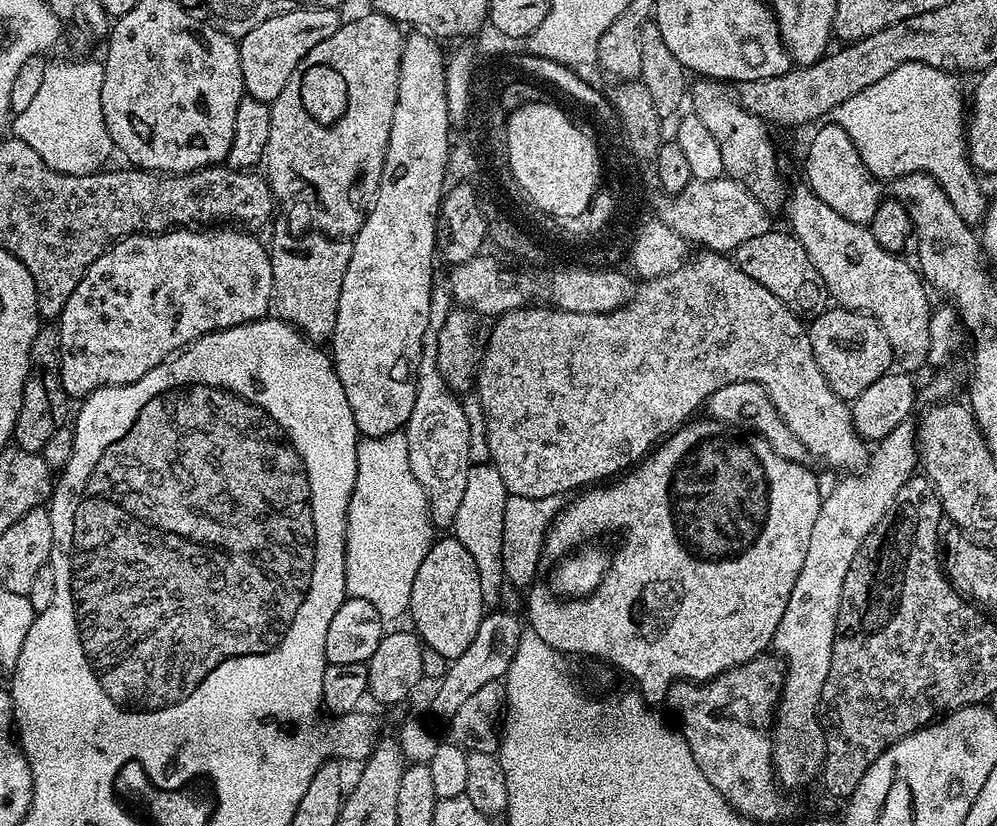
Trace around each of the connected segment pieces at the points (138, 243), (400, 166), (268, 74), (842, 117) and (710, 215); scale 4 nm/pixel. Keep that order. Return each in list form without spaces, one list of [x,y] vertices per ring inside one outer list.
[[[188,226],[173,228],[166,232],[155,234],[137,234],[126,236],[123,240],[116,241],[107,252],[100,255],[86,270],[82,282],[70,294],[64,309],[58,317],[60,330],[60,381],[64,387],[64,393],[69,398],[83,398],[99,388],[108,388],[111,384],[133,384],[143,378],[154,366],[158,366],[163,360],[169,359],[173,354],[188,347],[192,341],[205,336],[208,332],[214,332],[225,322],[227,327],[233,328],[239,324],[245,324],[251,320],[262,320],[269,315],[274,304],[272,291],[272,257],[269,249],[264,248],[256,241],[257,237],[247,230],[241,230],[236,226],[204,226],[199,230],[193,230]]]
[[[413,31],[411,35],[405,39],[402,58],[400,59],[398,102],[394,106],[394,122],[390,126],[390,142],[386,150],[386,162],[382,170],[380,188],[376,191],[371,208],[368,209],[368,217],[365,218],[363,226],[356,231],[355,237],[351,241],[350,266],[346,266],[346,274],[342,278],[342,294],[338,298],[338,318],[334,322],[334,330],[330,337],[332,366],[342,382],[342,390],[346,390],[346,402],[350,402],[350,410],[354,414],[356,431],[364,438],[389,436],[391,432],[401,431],[408,423],[410,410],[414,410],[416,374],[420,370],[420,355],[424,352],[424,335],[430,322],[430,294],[434,287],[434,281],[432,281],[432,259],[435,258],[436,260],[438,256],[436,225],[440,217],[440,203],[446,191],[446,183],[444,184],[448,170],[445,165],[445,161],[448,159],[448,151],[444,146],[444,119],[448,117],[448,103],[446,102],[446,90],[444,89],[446,55],[444,56],[443,50],[440,49],[441,41],[439,39],[418,31]]]
[[[309,6],[283,12],[269,15],[268,19],[254,26],[254,30],[238,40],[245,93],[265,102],[276,100],[278,94],[282,94],[298,62],[302,62],[302,58],[306,58],[306,54],[310,54],[318,42],[330,38],[330,34],[338,31],[342,23],[342,17],[339,16],[341,13],[334,8]]]
[[[903,64],[886,74],[886,78],[874,82],[874,86],[866,86],[866,90],[842,102],[830,116],[835,124],[846,130],[850,142],[854,142],[869,176],[880,182],[896,182],[911,172],[925,172],[927,176],[935,178],[942,190],[946,190],[946,198],[954,202],[954,210],[958,210],[965,220],[980,200],[980,184],[976,181],[977,173],[968,162],[962,120],[960,124],[960,115],[965,115],[966,108],[960,105],[960,84],[956,80],[959,79],[953,73],[940,68],[925,64]]]
[[[693,180],[686,185],[684,191],[675,193],[669,200],[672,201],[662,211],[664,223],[689,245],[700,244],[696,246],[710,252],[735,253],[736,248],[746,242],[746,238],[758,238],[758,234],[766,234],[773,227],[772,220],[768,217],[771,216],[769,209],[764,208],[762,202],[758,202],[758,198],[751,196],[747,188],[743,188],[736,180]]]

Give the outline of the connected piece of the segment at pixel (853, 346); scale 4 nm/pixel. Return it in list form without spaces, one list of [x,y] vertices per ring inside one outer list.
[[[832,306],[820,315],[811,317],[807,329],[814,358],[826,382],[832,387],[834,394],[846,401],[851,402],[858,398],[858,394],[862,394],[866,386],[878,382],[878,378],[882,378],[882,374],[886,374],[893,367],[892,347],[882,326],[878,326],[873,316]]]

